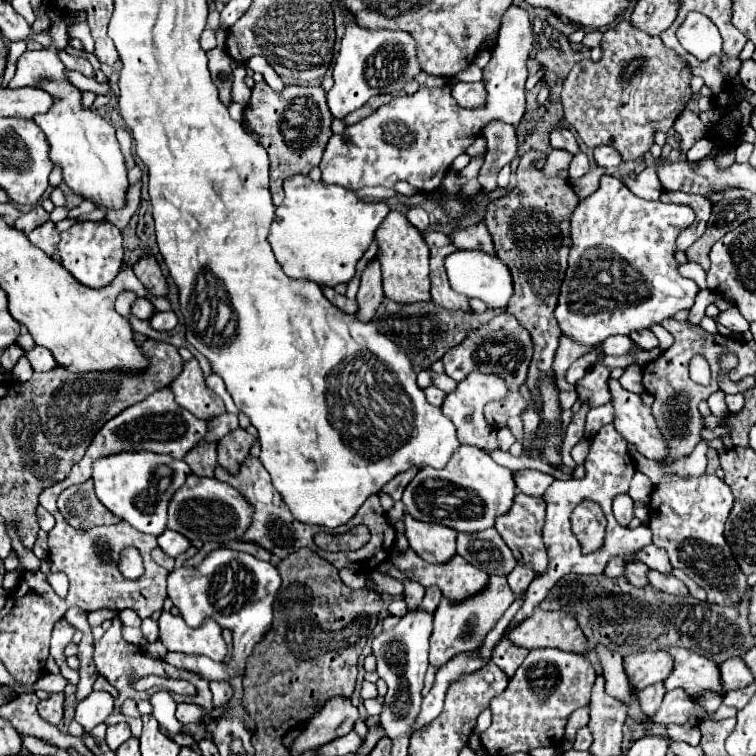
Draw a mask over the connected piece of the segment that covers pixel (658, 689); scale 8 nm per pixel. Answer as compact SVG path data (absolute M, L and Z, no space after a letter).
M653 684L653 686L647 686L645 690L641 690L637 694L639 702L641 702L641 710L647 716L657 714L657 710L661 706L661 700L663 700L663 694L665 694L665 686L663 684Z

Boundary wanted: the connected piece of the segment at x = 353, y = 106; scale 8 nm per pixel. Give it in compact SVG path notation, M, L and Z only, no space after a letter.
M347 10L345 36L341 40L339 58L333 66L335 84L327 94L329 110L335 118L343 118L349 112L361 108L371 96L401 92L405 82L413 80L419 72L421 66L417 60L417 42L413 42L411 34L405 34L405 30L385 30L385 28L369 30L365 26L359 26L357 20L353 18L353 12Z

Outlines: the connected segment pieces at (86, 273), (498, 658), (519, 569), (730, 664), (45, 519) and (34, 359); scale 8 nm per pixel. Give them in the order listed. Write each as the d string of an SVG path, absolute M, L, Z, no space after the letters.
M107 220L101 222L79 222L69 230L61 232L59 242L61 264L85 286L89 288L103 288L113 282L121 264L123 264L123 246L121 246L121 232L109 224Z
M503 638L495 648L493 648L493 662L507 674L507 676L513 676L515 670L521 666L521 662L525 660L529 650L521 648L521 646L515 646L513 642L509 642L507 638Z
M517 562L517 566L511 570L511 574L507 576L509 586L515 594L521 594L523 590L527 590L527 586L533 580L533 566L525 566L523 562Z
M729 658L721 662L719 674L721 674L723 690L737 690L737 688L745 688L751 682L755 682L749 668L741 662L741 658Z
M37 506L37 520L39 520L41 530L45 530L45 532L49 532L53 528L53 524L55 524L53 514L49 514L43 506Z
M35 346L33 350L29 350L27 358L29 358L33 370L37 370L37 372L47 372L57 366L53 354L49 354L49 350L45 350L43 346Z

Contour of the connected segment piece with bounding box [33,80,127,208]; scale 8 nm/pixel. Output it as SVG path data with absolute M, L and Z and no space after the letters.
M41 80L37 86L47 90L55 98L55 104L49 108L49 112L37 114L33 120L41 126L41 130L45 132L45 136L49 140L49 146L51 146L49 156L55 164L59 164L63 168L65 184L75 194L81 194L83 198L89 198L105 208L121 208L125 204L125 192L127 192L127 170L125 170L125 160L123 160L119 142L115 138L115 128L107 120L103 120L99 114L95 116L89 108L81 108L81 90L75 88L73 84Z

